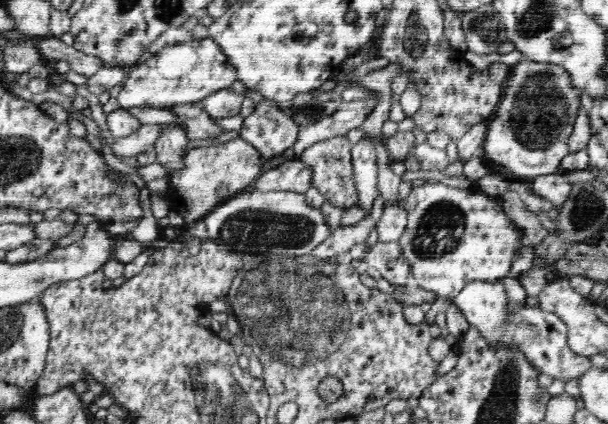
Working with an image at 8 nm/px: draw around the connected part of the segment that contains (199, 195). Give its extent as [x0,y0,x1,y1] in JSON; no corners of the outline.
[166,138,262,225]

